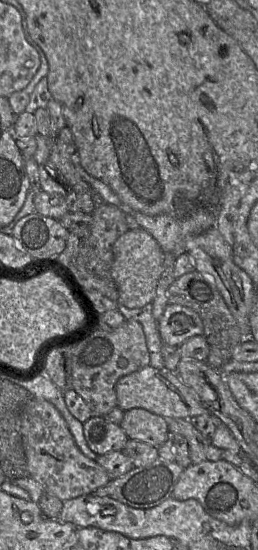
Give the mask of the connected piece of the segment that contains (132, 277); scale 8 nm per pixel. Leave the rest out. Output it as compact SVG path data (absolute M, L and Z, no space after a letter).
M142 227L130 228L114 242L111 276L118 290L118 305L142 308L152 303L161 276L163 255L158 242Z

